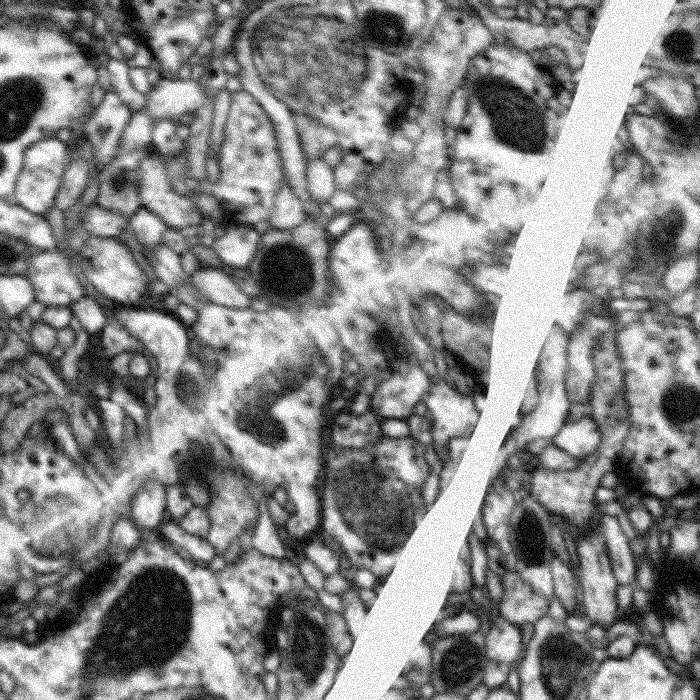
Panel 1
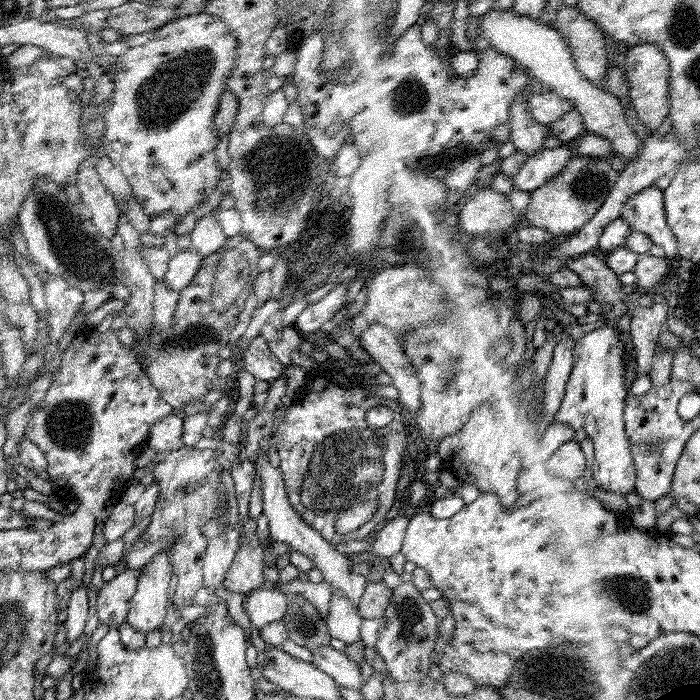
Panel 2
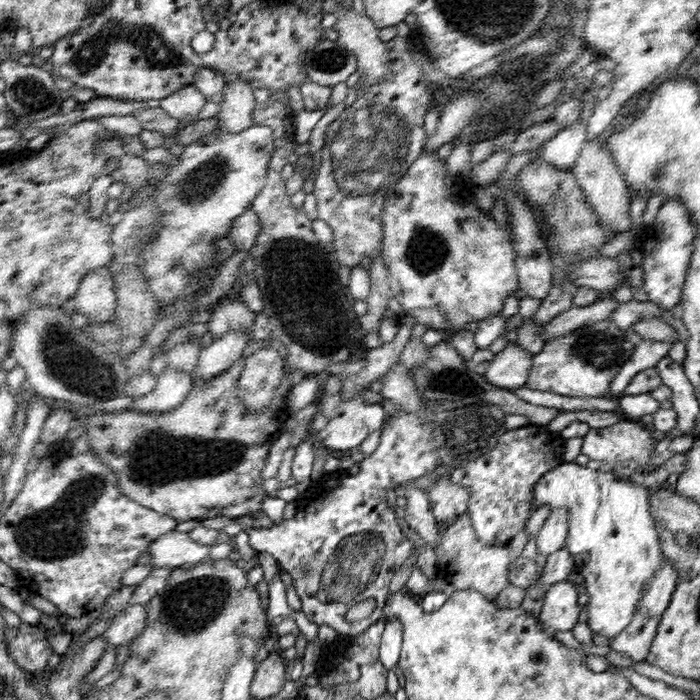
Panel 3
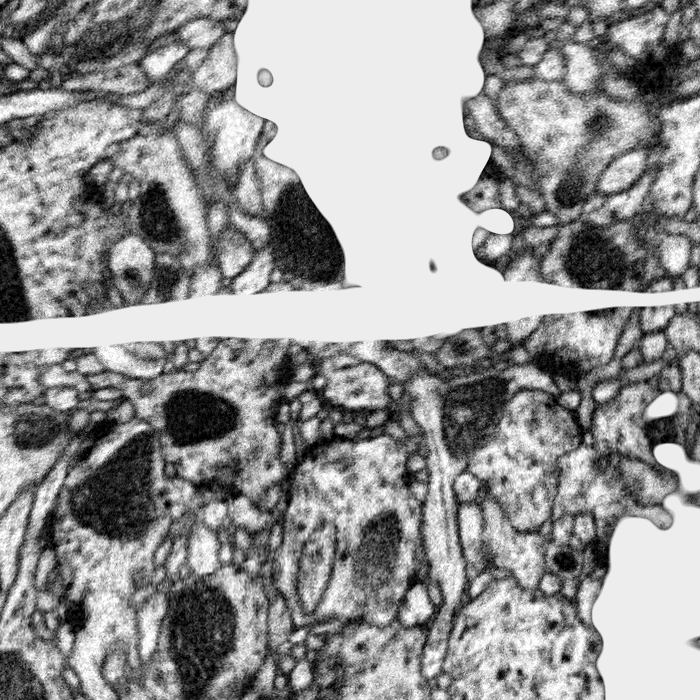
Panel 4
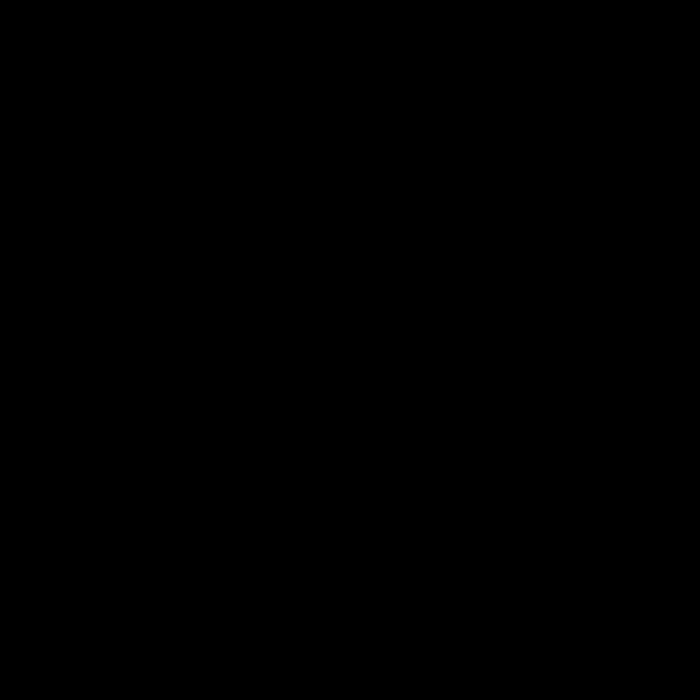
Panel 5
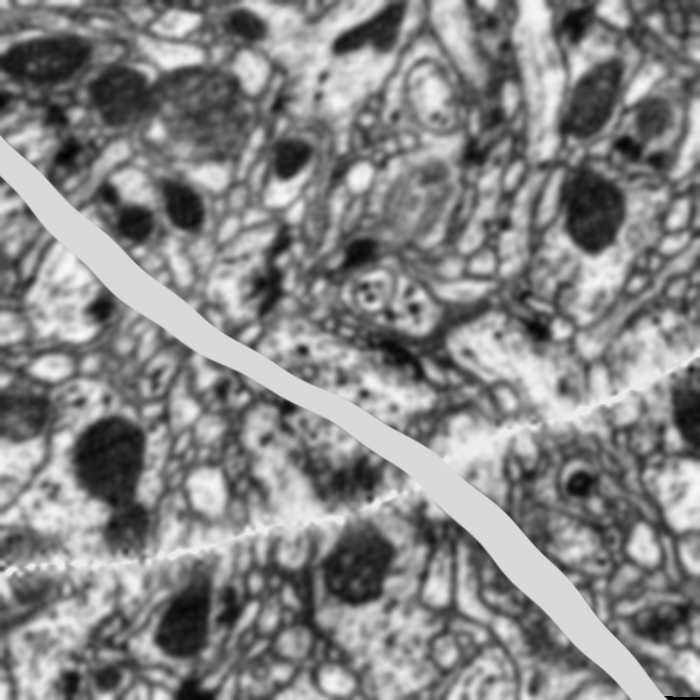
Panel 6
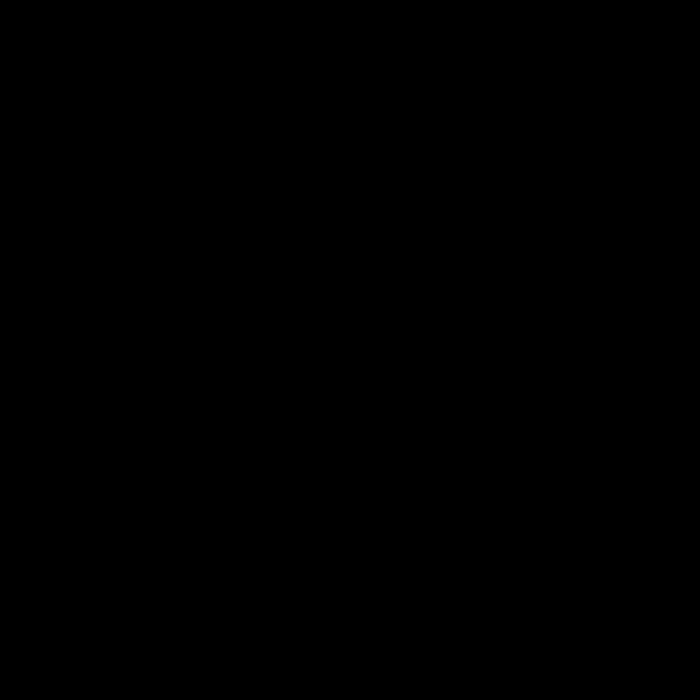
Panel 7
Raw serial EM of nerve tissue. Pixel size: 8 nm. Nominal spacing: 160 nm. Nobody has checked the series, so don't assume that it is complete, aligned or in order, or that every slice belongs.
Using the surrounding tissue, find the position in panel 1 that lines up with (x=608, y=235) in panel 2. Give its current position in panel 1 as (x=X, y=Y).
(x=80, y=309)

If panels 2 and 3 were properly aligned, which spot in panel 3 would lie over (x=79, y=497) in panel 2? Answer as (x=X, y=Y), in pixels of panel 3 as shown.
(x=51, y=601)

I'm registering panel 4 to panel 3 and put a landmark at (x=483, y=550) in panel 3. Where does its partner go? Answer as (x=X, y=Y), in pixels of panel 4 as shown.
(x=511, y=529)

